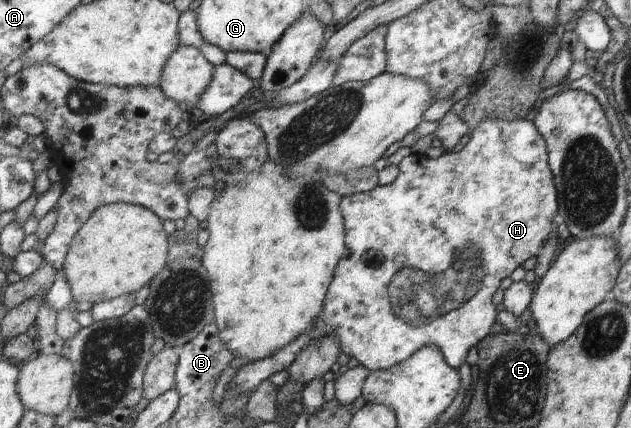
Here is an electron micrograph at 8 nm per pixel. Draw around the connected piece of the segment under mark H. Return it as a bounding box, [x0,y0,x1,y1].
[232,119,560,397]

